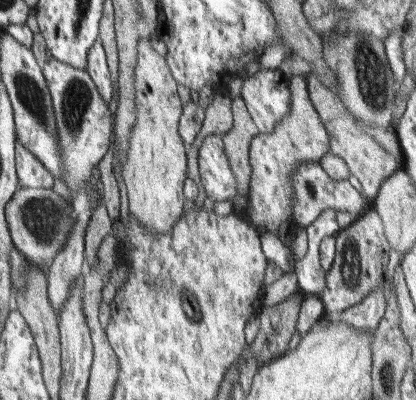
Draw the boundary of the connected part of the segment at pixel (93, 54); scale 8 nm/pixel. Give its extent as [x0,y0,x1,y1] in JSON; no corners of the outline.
[86,38,113,106]

